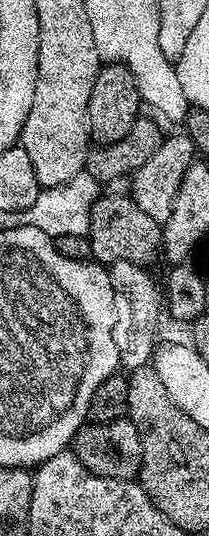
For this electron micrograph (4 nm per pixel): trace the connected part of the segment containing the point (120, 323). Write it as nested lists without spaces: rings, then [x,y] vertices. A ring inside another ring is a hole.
[[[119,260],[108,267],[111,288],[115,292],[115,352],[119,352],[119,363],[126,371],[150,365],[159,345],[157,321],[163,318],[163,290],[139,262]]]

